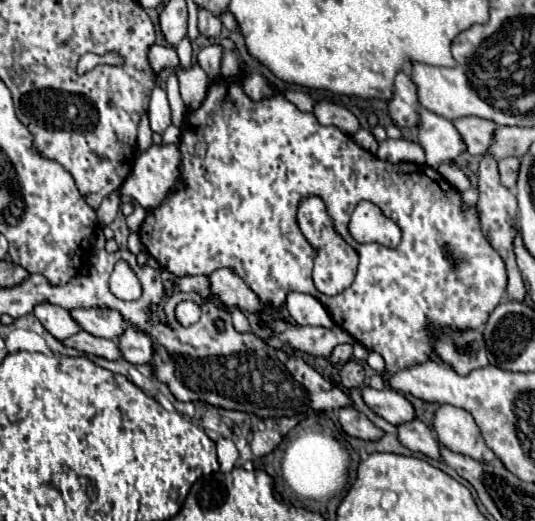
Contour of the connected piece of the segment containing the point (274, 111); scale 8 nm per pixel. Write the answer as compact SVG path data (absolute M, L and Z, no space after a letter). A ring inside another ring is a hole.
M220 44L206 46L198 52L198 64L210 78L208 92L200 108L186 112L180 128L178 146L182 162L176 188L160 206L148 210L140 226L140 240L146 252L176 276L198 276L210 274L218 268L230 268L266 306L262 312L264 316L278 314L290 292L318 298L332 320L354 336L356 342L362 342L368 350L384 356L388 374L430 358L430 346L424 346L424 326L430 320L458 330L482 328L488 322L488 314L492 314L492 310L502 302L506 292L506 266L500 254L496 254L484 238L480 218L476 218L476 206L464 210L462 194L436 170L432 170L434 174L430 178L418 164L390 164L376 158L338 128L322 126L314 114L300 112L286 100L284 92L276 92L258 102L252 100L242 88L248 66L240 62L240 78L224 78L220 72L222 56L224 48ZM308 194L316 194L324 200L336 230L360 256L352 286L334 298L316 290L312 282L314 250L296 222L296 206L300 206L300 198L306 198ZM362 200L370 200L382 208L384 216L400 226L402 240L398 248L386 248L376 242L360 244L352 238L348 222Z

